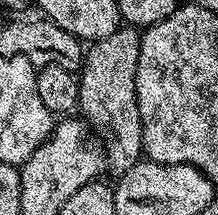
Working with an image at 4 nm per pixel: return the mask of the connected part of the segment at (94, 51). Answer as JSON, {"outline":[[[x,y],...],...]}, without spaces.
{"outline":[[[121,26],[114,30],[114,34],[110,34],[101,40],[93,40],[87,45],[86,51],[82,56],[82,67],[78,72],[78,79],[80,82],[80,102],[78,105],[79,115],[82,117],[85,124],[94,133],[95,139],[98,141],[109,169],[113,168],[116,174],[130,170],[130,166],[134,166],[141,158],[144,150],[144,143],[142,142],[142,122],[138,114],[138,98],[136,97],[136,71],[138,70],[138,50],[140,49],[141,33],[132,26]]]}

